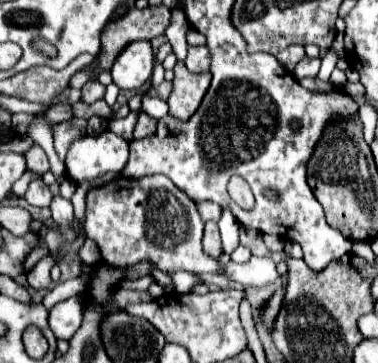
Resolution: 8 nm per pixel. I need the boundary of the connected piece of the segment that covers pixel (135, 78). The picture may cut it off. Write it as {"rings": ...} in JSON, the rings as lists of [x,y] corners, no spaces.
{"rings":[[[131,42],[123,48],[111,66],[113,82],[123,90],[139,90],[151,76],[153,50],[151,42]]]}

